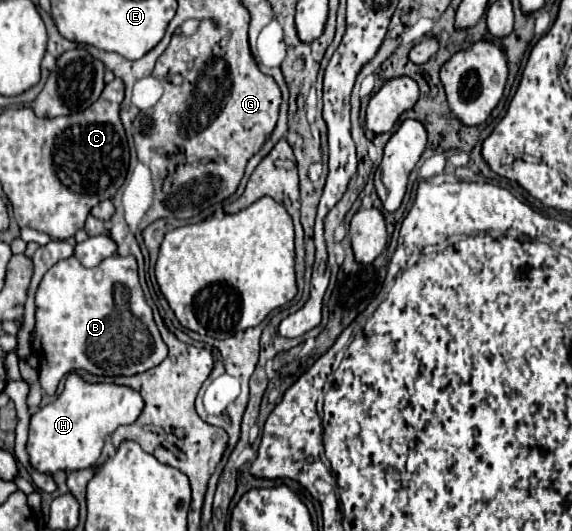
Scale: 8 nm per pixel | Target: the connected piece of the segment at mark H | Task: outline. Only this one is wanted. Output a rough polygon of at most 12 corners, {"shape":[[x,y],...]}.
{"shape":[[71,373],[29,421],[41,473],[97,463],[143,411],[139,391]]}

